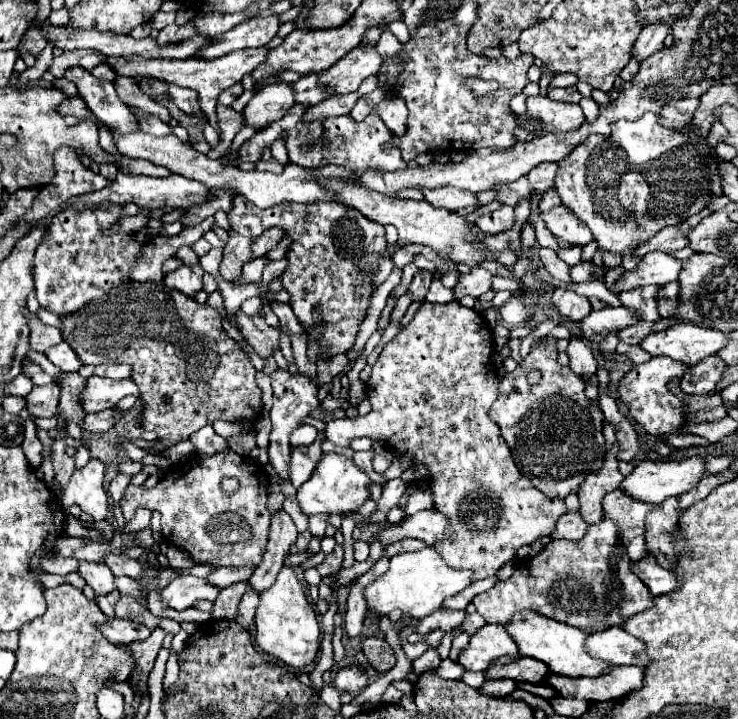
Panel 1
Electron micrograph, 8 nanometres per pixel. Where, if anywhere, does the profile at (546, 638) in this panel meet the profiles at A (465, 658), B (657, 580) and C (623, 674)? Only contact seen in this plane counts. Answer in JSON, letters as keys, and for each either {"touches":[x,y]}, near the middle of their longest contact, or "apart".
{"A":{"touches":[512,639]},"B":"apart","C":{"touches":[580,676]}}

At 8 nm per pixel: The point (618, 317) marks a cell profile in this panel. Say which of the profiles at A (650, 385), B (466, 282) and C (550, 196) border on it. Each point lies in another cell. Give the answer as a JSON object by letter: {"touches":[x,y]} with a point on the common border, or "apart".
{"A":"apart","B":"apart","C":"apart"}

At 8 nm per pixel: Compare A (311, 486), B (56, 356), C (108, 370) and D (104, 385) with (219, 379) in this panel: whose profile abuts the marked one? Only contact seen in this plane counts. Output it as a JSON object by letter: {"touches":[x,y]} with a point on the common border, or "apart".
{"A":"apart","B":{"touches":[73,351]},"C":{"touches":[118,363]},"D":{"touches":[136,385]}}

